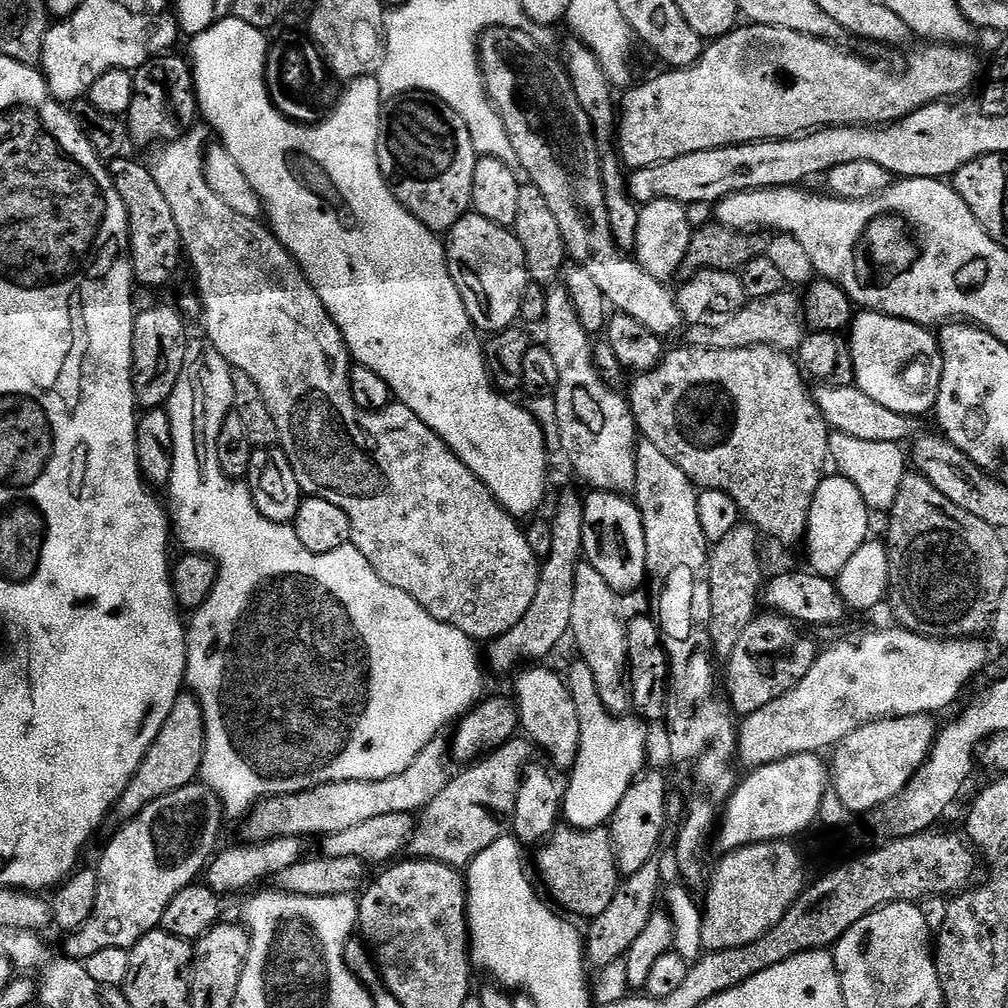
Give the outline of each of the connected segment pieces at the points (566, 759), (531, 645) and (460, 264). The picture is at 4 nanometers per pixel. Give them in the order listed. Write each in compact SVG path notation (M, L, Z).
M548 666L525 667L515 677L517 680L514 703L518 709L518 724L523 735L539 751L541 748L542 751L548 752L549 758L552 759L553 769L570 770L576 764L576 755L580 749L578 709L574 707L574 698L568 690L567 683L562 679L561 673L559 676L558 673L544 667Z
M562 493L556 504L556 513L550 516L550 523L550 554L540 564L540 581L534 602L530 602L530 610L526 610L521 620L509 623L508 632L487 645L486 664L496 672L515 673L521 666L547 661L544 659L569 635L570 614L574 607L574 574L582 562L584 551L584 502L581 493Z
M469 211L467 216L462 217L453 228L448 229L446 255L450 278L454 286L458 286L458 294L462 294L466 314L470 314L472 325L477 330L484 334L495 334L513 327L520 320L522 293L530 281L526 254L522 254L522 242L518 242L516 233L511 228L503 228L500 224L490 222L490 218L482 218L476 211Z

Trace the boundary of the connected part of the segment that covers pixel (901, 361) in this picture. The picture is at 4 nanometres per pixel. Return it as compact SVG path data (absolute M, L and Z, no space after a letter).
M864 310L850 325L852 357L856 363L855 387L863 390L878 406L898 414L924 418L936 406L942 378L942 358L937 337L927 327L899 320L885 312Z

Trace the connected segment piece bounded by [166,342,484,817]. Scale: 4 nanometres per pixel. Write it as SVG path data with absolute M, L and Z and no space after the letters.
M201 342L200 345L189 347L188 361L184 363L182 374L178 378L178 386L174 386L172 396L168 399L166 411L170 418L170 426L172 427L172 479L166 485L168 496L172 499L172 508L170 504L170 528L180 539L180 544L185 553L195 554L198 556L208 556L216 563L216 581L214 582L214 590L210 594L210 598L206 598L204 605L195 609L191 613L192 624L187 625L186 635L188 638L188 670L186 673L186 684L193 696L199 700L202 706L202 714L204 715L204 725L206 726L206 750L204 751L204 761L200 767L200 776L203 783L208 785L215 796L220 800L221 805L232 816L243 817L245 813L256 807L262 800L268 800L271 796L289 796L295 792L305 792L311 788L318 787L319 784L337 784L338 782L354 782L355 780L381 780L382 778L390 778L394 774L402 774L402 770L406 770L406 766L410 766L410 762L414 762L414 758L418 758L418 754L429 744L431 740L437 739L441 735L440 732L448 723L451 725L453 721L464 715L481 699L480 691L484 688L484 680L480 677L480 664L482 668L482 660L476 657L477 645L466 634L462 634L462 630L458 630L449 624L438 622L438 618L434 618L426 609L414 602L414 598L410 598L410 594L406 594L406 590L398 590L394 586L390 586L386 582L382 582L382 578L378 578L378 574L370 566L370 562L366 562L366 558L357 550L355 544L349 542L343 544L338 550L334 550L330 554L314 554L310 550L306 550L306 546L302 546L302 542L298 542L298 534L295 527L286 524L275 524L266 518L262 518L262 514L258 514L258 510L254 506L254 498L248 491L247 483L237 482L228 479L228 476L220 468L220 463L216 457L216 439L222 430L222 422L233 411L232 406L232 378L234 369L231 364L225 362L222 354L218 354L218 350L214 350L207 343Z

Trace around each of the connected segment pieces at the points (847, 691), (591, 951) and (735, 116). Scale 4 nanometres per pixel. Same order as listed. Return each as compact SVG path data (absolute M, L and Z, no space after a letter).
M890 626L881 632L868 632L865 636L856 636L853 640L840 640L833 648L828 648L817 655L816 660L810 666L810 670L797 682L782 698L774 698L762 710L752 712L749 716L743 717L742 723L738 728L738 760L741 765L745 764L745 769L751 770L761 768L770 762L778 762L782 758L790 758L794 754L806 754L814 752L823 753L823 748L827 750L835 749L836 745L841 744L854 730L858 730L864 724L869 724L875 720L886 720L889 716L922 716L925 714L937 714L943 708L948 708L960 696L960 691L975 678L980 672L980 667L984 664L988 652L979 644L976 638L935 638L931 640L931 635L921 634L919 631L909 630L907 627Z
M653 862L642 866L638 874L630 874L623 877L614 894L610 906L602 910L602 914L591 917L588 928L588 936L584 940L584 955L587 963L593 969L599 970L606 965L612 964L616 960L623 960L634 942L638 939L638 934L644 930L654 912L657 911L656 899L662 896L662 885L660 886L659 863Z
M745 23L738 26L730 34L711 41L705 47L696 64L689 68L677 68L675 70L664 70L661 76L656 76L646 84L640 84L637 88L629 87L628 93L618 104L618 131L614 140L618 145L618 155L629 169L635 170L654 166L658 162L670 162L674 158L682 158L682 154L698 154L698 150L714 150L725 148L735 144L749 144L755 140L792 140L795 136L802 136L822 128L867 128L869 126L887 126L904 120L914 110L925 108L928 104L947 101L949 98L960 98L963 92L972 88L972 83L980 76L980 60L971 52L968 46L957 46L954 44L929 43L926 48L913 47L908 61L904 64L901 72L891 72L888 68L879 68L876 64L867 64L860 56L852 52L843 52L830 40L819 40L806 34L798 34L794 30L782 30L778 26L762 26L761 24Z

